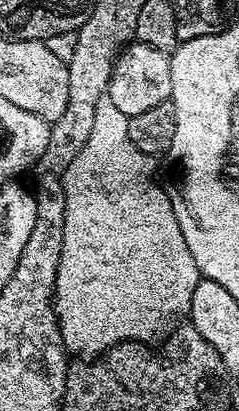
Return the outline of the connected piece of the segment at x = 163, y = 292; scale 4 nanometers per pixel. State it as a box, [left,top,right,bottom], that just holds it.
[54,99,202,354]

